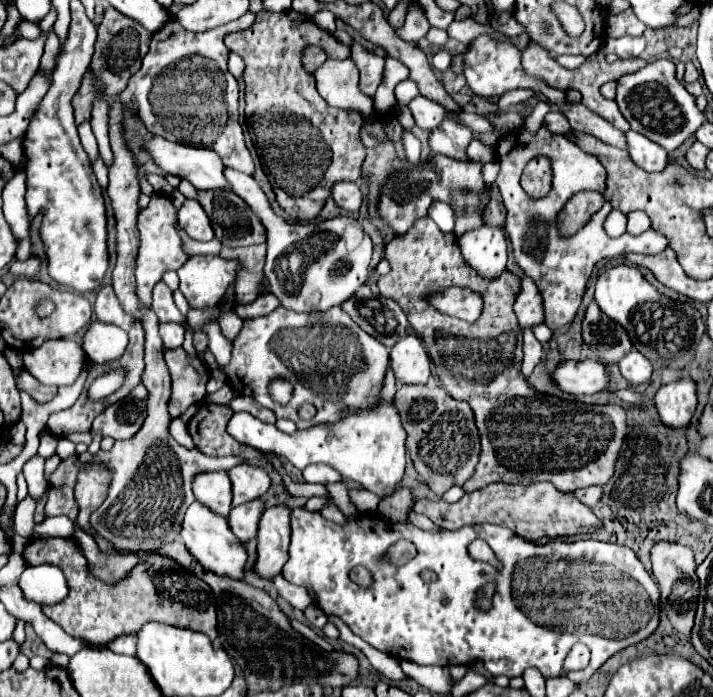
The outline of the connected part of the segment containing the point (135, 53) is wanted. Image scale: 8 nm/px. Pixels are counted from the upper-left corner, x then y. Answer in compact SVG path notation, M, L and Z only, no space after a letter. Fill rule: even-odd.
M111 6L105 8L103 20L97 28L97 42L95 42L95 54L93 54L91 70L85 74L81 88L73 98L77 124L91 118L91 102L95 98L95 84L97 82L107 84L107 98L111 98L115 92L121 92L127 86L127 80L139 70L139 64L149 50L149 42L151 42L151 32L147 32L141 24L123 16L121 12L117 12Z

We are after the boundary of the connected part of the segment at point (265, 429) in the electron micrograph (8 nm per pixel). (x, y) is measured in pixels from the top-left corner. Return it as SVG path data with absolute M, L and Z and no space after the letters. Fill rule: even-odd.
M379 402L371 408L361 408L355 414L341 418L335 424L317 424L295 434L285 434L273 424L265 424L247 412L237 412L229 420L227 432L241 444L247 444L263 454L275 454L303 470L309 464L321 462L341 472L345 480L361 482L361 486L379 498L391 494L403 478L405 470L405 430L393 402Z

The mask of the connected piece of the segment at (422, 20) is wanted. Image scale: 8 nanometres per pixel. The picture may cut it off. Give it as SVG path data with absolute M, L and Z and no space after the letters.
M413 4L409 14L407 14L407 20L405 20L403 28L395 28L395 34L401 40L407 40L407 42L419 42L427 34L429 28L431 26L429 26L429 22L427 22L427 18L423 14L423 8Z

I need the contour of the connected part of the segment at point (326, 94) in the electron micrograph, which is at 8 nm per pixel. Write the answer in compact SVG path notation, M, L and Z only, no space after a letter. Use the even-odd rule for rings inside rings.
M345 58L345 60L325 60L315 70L315 78L317 78L317 90L319 90L319 94L325 98L325 102L329 106L345 108L345 110L357 110L357 112L364 114L369 122L377 120L373 108L373 99L367 98L359 90L359 70L357 70L357 66L355 66L355 62L351 58Z

